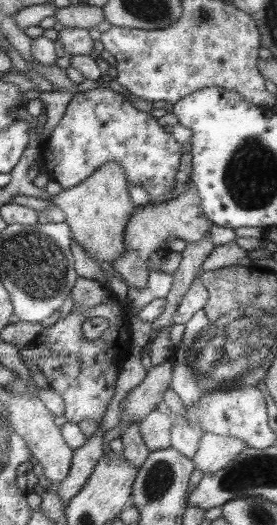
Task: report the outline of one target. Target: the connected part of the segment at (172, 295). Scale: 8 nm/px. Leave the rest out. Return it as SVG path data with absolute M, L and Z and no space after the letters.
M208 231L202 239L186 242L185 248L181 252L182 259L176 271L171 274L173 282L168 294L166 294L165 310L151 323L154 333L163 327L173 325L172 316L178 309L179 301L188 292L188 286L192 284L194 277L200 273L202 262L208 257L212 248Z

